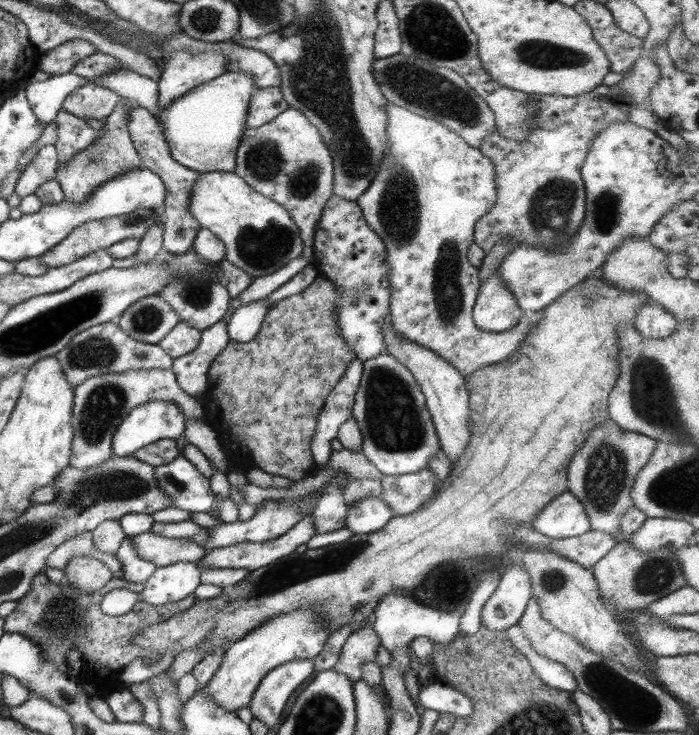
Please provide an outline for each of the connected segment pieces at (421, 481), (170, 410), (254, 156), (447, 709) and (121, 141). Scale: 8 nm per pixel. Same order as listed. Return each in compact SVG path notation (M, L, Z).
M429 469L414 474L385 476L379 479L380 499L389 506L393 514L403 516L415 512L425 500L429 500L437 488L436 477Z
M154 400L141 404L131 409L127 416L115 427L111 442L112 454L120 457L129 456L139 448L153 444L157 440L175 440L175 438L183 436L185 420L186 418L179 411L179 408L169 401Z
M289 106L267 124L262 124L257 128L246 128L236 148L233 172L253 190L285 208L294 226L298 229L299 237L303 243L299 258L305 258L308 263L311 263L314 233L317 230L323 208L332 196L333 180L333 159L321 141L321 135L319 135L317 128L305 119L301 111Z
M437 682L419 689L417 703L423 709L433 710L439 714L451 714L458 718L468 718L472 712L469 699L456 689Z
M120 98L115 103L113 111L104 120L104 132L101 138L99 140L95 139L95 144L91 143L88 148L81 150L81 152L73 154L67 162L63 162L63 164L57 162L53 180L59 182L65 201L79 205L80 202L85 201L95 192L95 188L101 186L107 180L119 176L121 172L129 172L133 168L143 166L131 139L129 139L129 131L125 127L125 124L127 124L127 110L133 108L134 105L132 100Z

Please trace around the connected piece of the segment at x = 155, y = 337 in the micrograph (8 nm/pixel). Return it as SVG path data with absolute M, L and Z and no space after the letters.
M151 295L130 304L115 322L133 340L158 344L179 322L179 315L161 297Z

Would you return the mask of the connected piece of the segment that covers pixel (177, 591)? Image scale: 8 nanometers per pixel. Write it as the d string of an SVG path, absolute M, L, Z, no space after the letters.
M174 562L155 567L142 584L138 600L153 606L175 602L193 594L199 585L199 568L194 562Z

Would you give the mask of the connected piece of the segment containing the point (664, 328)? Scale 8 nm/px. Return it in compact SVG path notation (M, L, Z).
M648 300L637 307L633 315L633 325L637 332L648 340L662 340L672 334L677 327L677 320L661 305Z

